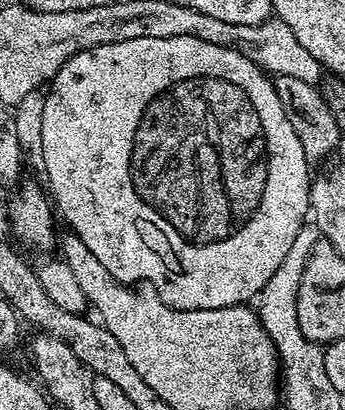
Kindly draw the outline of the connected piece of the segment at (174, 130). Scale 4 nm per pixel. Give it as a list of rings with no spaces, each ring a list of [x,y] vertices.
[[[141,36],[81,50],[73,55],[57,71],[45,96],[42,153],[43,173],[49,178],[52,202],[60,218],[62,215],[65,219],[73,219],[72,234],[78,235],[83,245],[99,257],[99,265],[103,265],[111,277],[130,285],[150,283],[162,301],[177,311],[223,309],[256,300],[263,285],[271,281],[271,273],[283,265],[283,257],[287,257],[295,233],[299,233],[310,214],[310,156],[303,149],[295,129],[291,129],[287,113],[283,113],[274,80],[240,51],[199,36]]]

